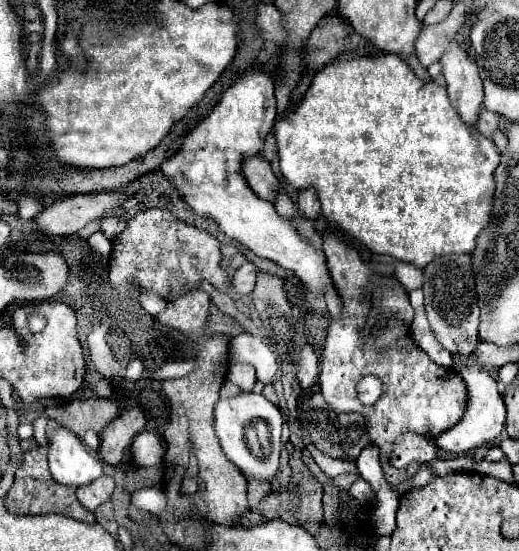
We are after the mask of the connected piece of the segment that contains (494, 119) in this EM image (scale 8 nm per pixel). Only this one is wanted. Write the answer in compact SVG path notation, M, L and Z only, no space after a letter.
M482 108L480 116L478 116L478 122L476 122L476 128L478 128L484 136L492 138L492 132L494 132L496 128L500 128L500 116L494 114L494 112L490 112L490 110L486 110L486 108Z

